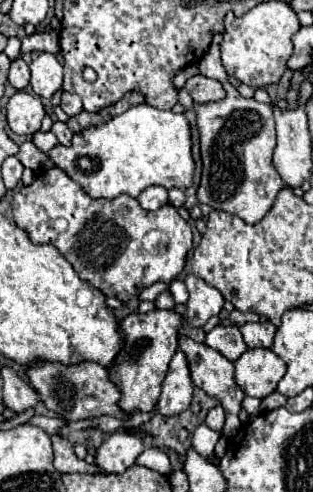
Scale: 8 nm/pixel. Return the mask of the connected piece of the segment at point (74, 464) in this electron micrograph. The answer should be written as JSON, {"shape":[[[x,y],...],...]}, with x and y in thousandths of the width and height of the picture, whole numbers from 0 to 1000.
{"shape":[[[166,886],[166,911],[173,911],[173,951],[192,963],[217,959],[319,959],[313,947],[275,943],[236,923],[236,907],[192,886]]]}

